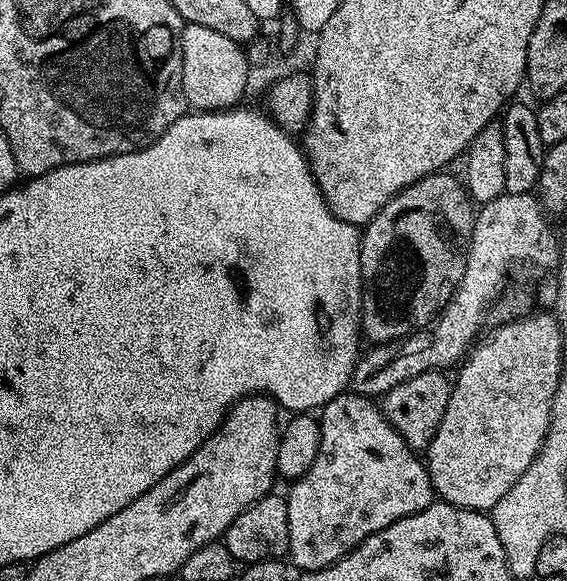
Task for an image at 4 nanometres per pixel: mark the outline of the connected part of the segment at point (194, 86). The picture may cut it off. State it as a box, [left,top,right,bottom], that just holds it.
[180,24,250,111]

